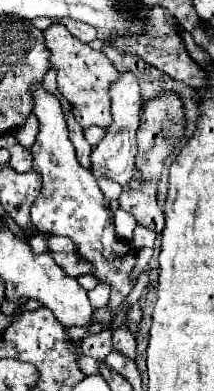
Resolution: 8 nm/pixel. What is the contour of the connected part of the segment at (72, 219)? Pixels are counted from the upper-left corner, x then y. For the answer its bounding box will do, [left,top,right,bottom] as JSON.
[30,83,134,307]

